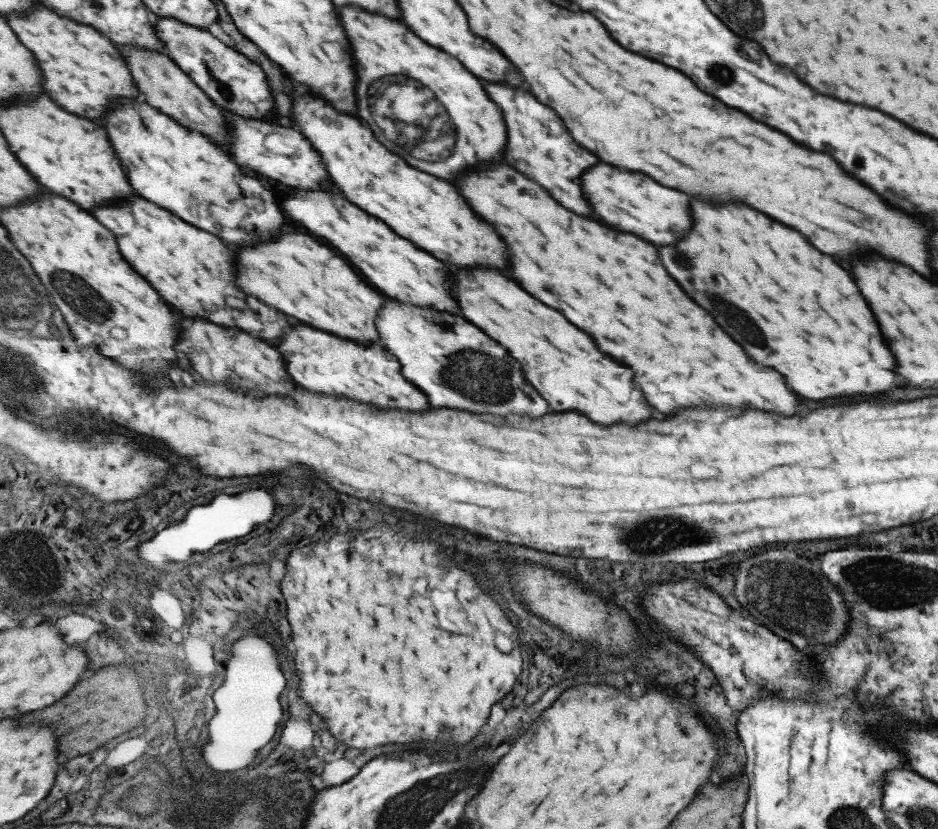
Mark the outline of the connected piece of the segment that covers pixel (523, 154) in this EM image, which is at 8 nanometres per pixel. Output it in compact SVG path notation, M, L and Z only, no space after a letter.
M483 82L483 88L487 96L501 108L503 122L507 126L507 150L505 150L505 162L513 166L517 172L525 174L539 186L543 186L551 198L555 198L563 208L591 218L591 208L587 206L581 190L579 190L579 176L585 168L595 166L599 162L591 152L577 146L571 136L567 134L563 122L543 104L539 104L531 94L513 90L501 84L489 84Z

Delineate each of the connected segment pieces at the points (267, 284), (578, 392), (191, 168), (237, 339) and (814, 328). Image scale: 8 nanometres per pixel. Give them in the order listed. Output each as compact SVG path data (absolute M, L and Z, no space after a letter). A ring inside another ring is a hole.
M285 230L277 240L259 244L259 246L243 246L243 250L237 254L237 284L247 292L257 296L269 306L275 306L277 310L291 314L299 318L301 322L307 322L311 326L319 326L319 330L327 330L331 334L349 336L355 342L363 342L365 346L379 340L377 330L373 326L379 308L383 306L385 298L377 294L373 288L369 288L335 252L331 252L325 246L319 246L311 236L297 234L293 230Z
M455 270L453 296L465 320L499 342L521 364L525 380L555 412L577 410L591 422L607 426L615 422L635 424L651 418L643 394L633 384L631 370L601 354L591 338L571 326L559 312L531 298L497 270Z
M137 99L137 104L129 104L129 102L113 104L113 110L109 112L109 120L107 120L107 132L137 194L163 206L165 210L171 210L173 214L179 214L179 218L187 218L187 222L191 222L193 226L203 226L203 230L211 230L213 234L219 234L223 240L233 244L255 242L255 236L273 238L279 230L287 226L285 212L281 210L271 190L267 190L259 180L245 176L245 171L239 170L239 164L235 159L206 134L198 130L189 130L177 118L171 118L171 115L159 110L158 107L153 108L146 100ZM215 198L219 202L239 200L245 206L253 206L253 208L247 208L247 212L215 212L217 206Z
M177 314L183 322L183 332L179 336L179 350L187 352L195 370L201 372L207 380L219 382L233 382L235 386L255 386L255 390L263 390L265 394L291 394L291 390L297 388L295 380L287 372L287 362L283 360L281 352L267 342L253 338L247 332L229 330L223 326L217 326L213 322L185 318L183 314Z
M693 200L689 208L693 212L693 226L687 232L687 236L683 236L675 246L663 246L659 250L661 264L665 266L669 276L673 280L677 280L677 284L683 288L683 292L689 298L693 298L701 308L705 308L715 318L715 322L723 328L723 332L727 332L755 362L759 362L763 366L769 366L769 368L775 368L779 374L783 374L785 384L795 394L799 394L803 398L809 398L809 400L879 394L879 392L887 392L889 388L897 386L897 374L893 372L895 360L891 358L891 352L887 350L887 346L883 346L877 322L875 322L871 310L867 308L865 300L861 298L855 282L851 280L851 276L841 266L837 266L829 256L817 252L811 244L807 244L799 232L795 232L787 226L781 226L779 222L773 222L767 216L763 216L763 214L743 206L743 204L711 204L711 202Z

